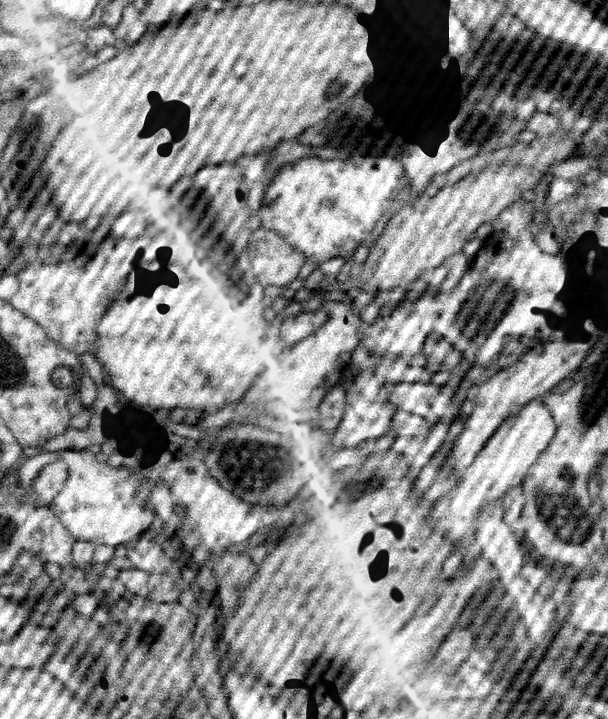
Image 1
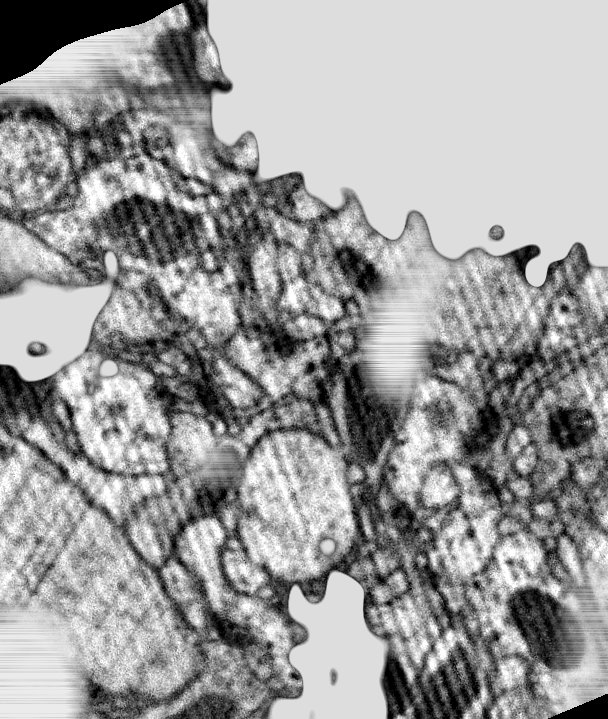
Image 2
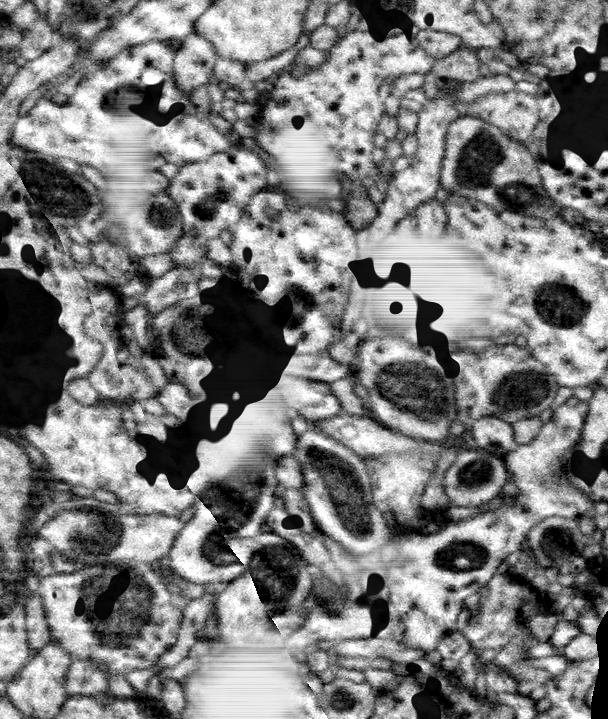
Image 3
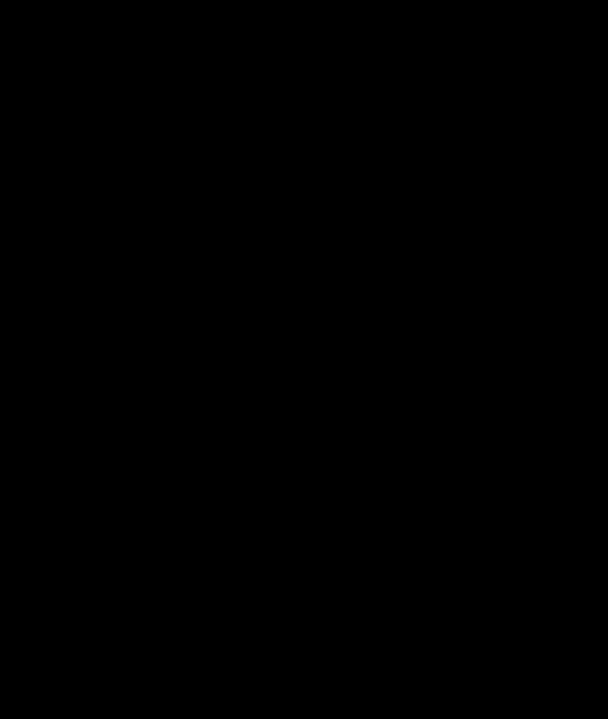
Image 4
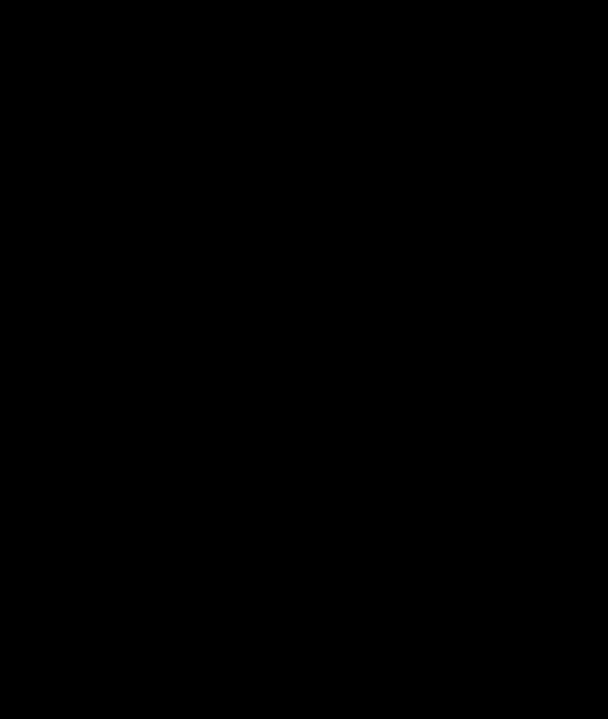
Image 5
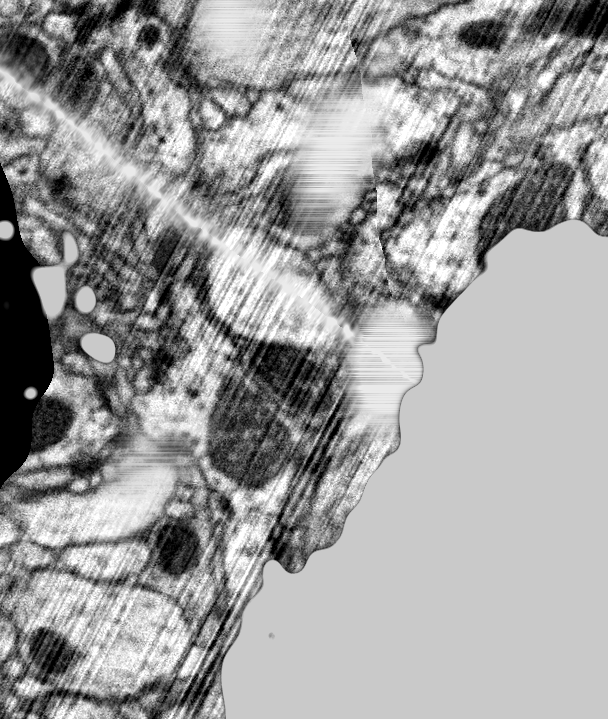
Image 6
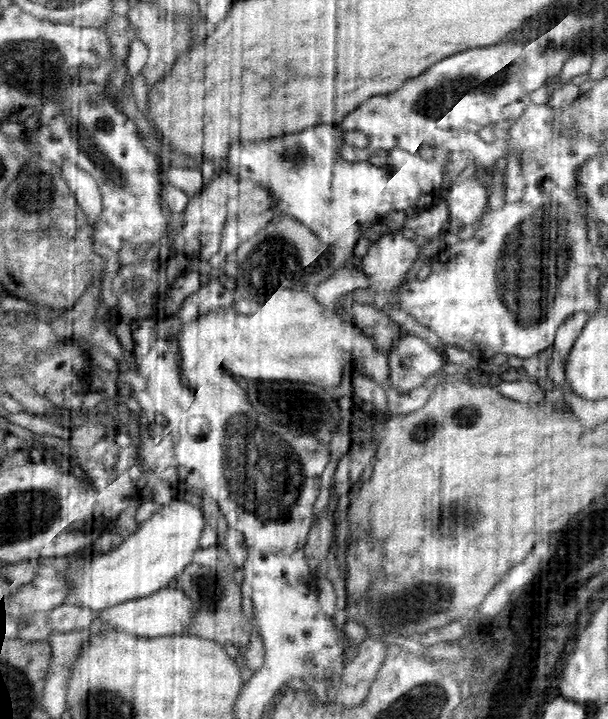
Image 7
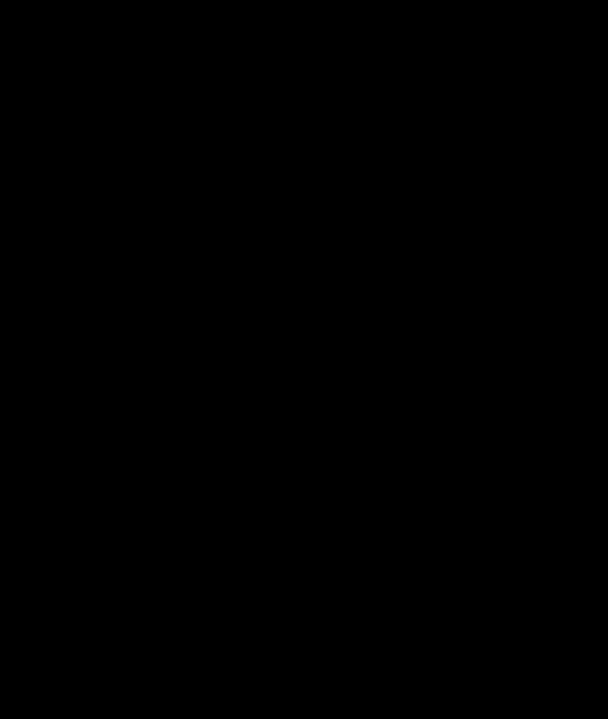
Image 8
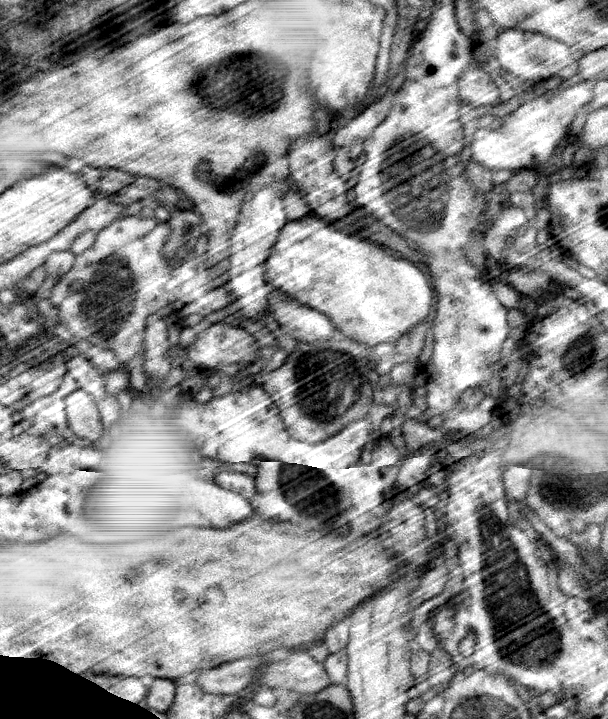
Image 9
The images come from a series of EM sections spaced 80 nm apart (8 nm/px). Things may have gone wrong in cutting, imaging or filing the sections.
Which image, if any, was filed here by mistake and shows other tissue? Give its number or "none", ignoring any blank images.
3

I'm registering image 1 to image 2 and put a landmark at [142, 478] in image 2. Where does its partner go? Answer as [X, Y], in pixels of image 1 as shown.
[258, 202]

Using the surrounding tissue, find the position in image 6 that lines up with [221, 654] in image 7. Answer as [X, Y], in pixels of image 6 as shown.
[182, 610]

